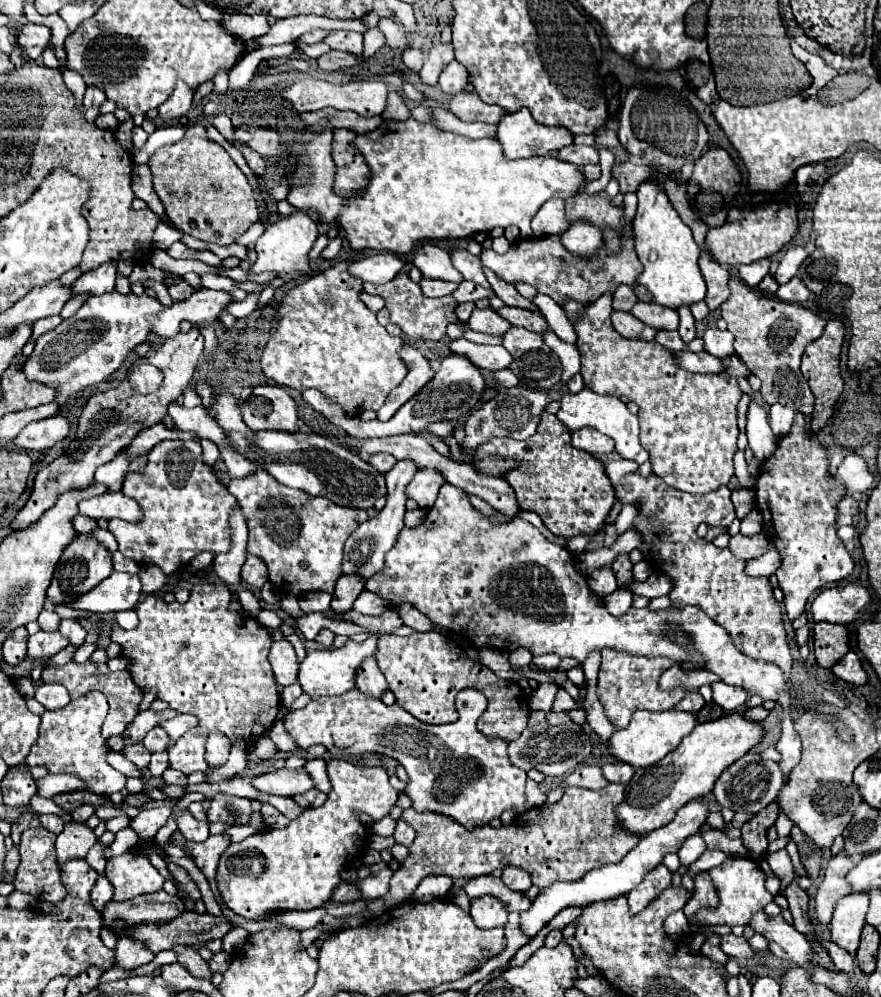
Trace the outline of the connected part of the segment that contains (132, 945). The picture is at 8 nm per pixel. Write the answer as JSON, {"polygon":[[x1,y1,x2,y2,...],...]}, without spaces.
{"polygon":[[118,936,114,954,118,960,116,966,126,970,140,968,154,958,154,954,146,948,146,944,138,944,138,940,130,940,130,936]]}

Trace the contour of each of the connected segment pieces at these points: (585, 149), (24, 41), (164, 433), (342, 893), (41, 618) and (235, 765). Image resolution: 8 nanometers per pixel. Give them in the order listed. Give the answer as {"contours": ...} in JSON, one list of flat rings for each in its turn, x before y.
{"contours":[[[572,144,572,146,562,148,558,152,558,158,560,160,566,160,566,162,572,162,572,164,578,164,578,166,598,164,598,150,594,146,578,146,578,144]],[[24,24,22,32,18,32,18,46,30,56,32,60,40,58,44,48,50,42,50,30,46,26,34,26,34,24]],[[154,424,152,428,140,432,134,440,132,440,132,446,128,452,134,454,144,454,144,452,150,452,150,448,154,444,158,444,160,440,190,440,195,439,197,436,192,432,172,432,172,430,166,430,162,424]],[[342,882,338,886,338,890,334,890,334,896,330,898,332,902,356,902,356,900,362,900,360,892,358,892,358,884,354,882]],[[44,610,42,614,39,614,37,621,41,630,52,632,59,628,61,619,55,612]],[[236,744,232,746,232,752,230,752,230,758,224,766,220,768,212,768,210,770,210,778,208,782,220,782,220,780,230,780,238,774,242,774,242,770,246,768,246,744]]]}

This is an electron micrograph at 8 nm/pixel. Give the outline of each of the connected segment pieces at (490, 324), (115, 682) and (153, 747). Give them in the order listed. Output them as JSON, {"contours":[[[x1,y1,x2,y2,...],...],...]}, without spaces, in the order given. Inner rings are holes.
{"contours":[[[476,308,472,312,470,320,468,320,468,326,474,332,496,334,496,336,498,334,504,334,504,332,508,332,512,328,512,324,506,318,498,316,498,312,492,310,492,308]],[[68,662,64,666,46,666,42,670,42,682,58,682,62,686,66,686,70,698,80,698,84,692,90,692,90,690,100,690,108,704,110,704,110,710,108,710,108,718,104,720,104,726,102,726,102,738,108,740,110,736,122,736,126,726,134,720,134,716,140,712,140,700,142,700,142,690,134,684,130,672,112,672,106,664,96,664,96,662,84,662,84,664,78,664,78,662]],[[161,727,152,728,152,730,146,734,146,738,142,740,142,744,146,746,146,750,150,750,150,752,162,752,162,750,166,750,168,742,170,742,170,736,168,736,168,732]]]}

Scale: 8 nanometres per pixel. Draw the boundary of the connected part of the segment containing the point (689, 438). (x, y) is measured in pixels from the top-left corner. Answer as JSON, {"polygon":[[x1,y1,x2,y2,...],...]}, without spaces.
{"polygon":[[604,294,604,296,600,296,596,302,588,304,588,306,584,308,584,314,574,322,574,330,576,330,576,334,578,334,576,346,578,346,580,358,582,358,582,370,580,370,580,374,582,374,582,378,584,378,584,386,590,388,590,390,594,390,594,392,598,392,598,394,612,394,612,396,618,396,618,398,628,398,628,400,632,400,632,402,636,402,636,404,640,406,640,414,638,414,638,418,640,418,640,442,642,442,642,446,646,448,646,452,650,454,650,464,652,464,654,474,658,474,668,486,672,486,672,488,676,488,676,490,682,490,682,492,690,492,690,494,708,494,708,492,714,492,720,484,728,484,730,478,734,476,732,456,734,456,734,452,738,450,736,440,738,440,738,434,740,434,740,430,738,430,738,426,736,426,736,406,738,406,740,396,742,396,742,390,740,390,740,386,738,386,738,376,748,376,748,368,742,366,742,360,734,354,734,356,730,358,730,364,728,364,726,372,722,372,722,374,694,374,694,372,688,372,688,370,680,368,678,362,674,360,674,354,672,354,670,350,662,348,658,342,646,344,646,342,642,342,642,340,628,340,628,338,620,336,620,334,612,328,610,314,612,314,612,294]]}

